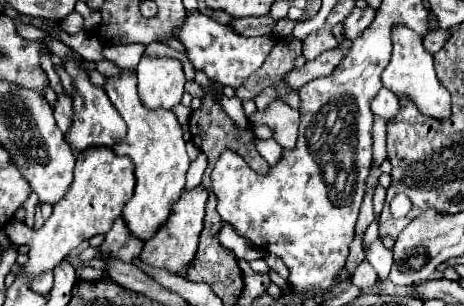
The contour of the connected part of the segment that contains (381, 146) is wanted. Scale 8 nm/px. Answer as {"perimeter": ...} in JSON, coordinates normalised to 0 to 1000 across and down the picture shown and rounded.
{"perimeter":[[[810,386],[806,392],[806,516],[802,516],[802,549],[819,542],[823,523],[832,523],[832,405],[828,392]]]}

